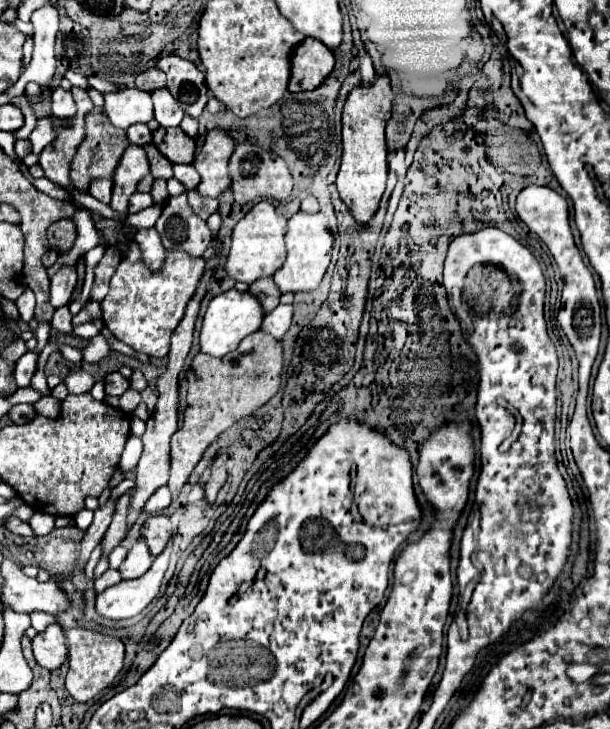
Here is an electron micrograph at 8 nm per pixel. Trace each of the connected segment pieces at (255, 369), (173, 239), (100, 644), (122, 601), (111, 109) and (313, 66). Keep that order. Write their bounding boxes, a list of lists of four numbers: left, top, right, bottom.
[[166,330,282,500],[156,192,212,256],[66,628,124,702],[94,542,172,620],[104,86,154,130],[290,38,334,92]]

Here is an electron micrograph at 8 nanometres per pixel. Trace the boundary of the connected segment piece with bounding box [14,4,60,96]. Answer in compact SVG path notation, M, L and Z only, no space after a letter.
M46 4L38 8L32 14L32 26L34 26L34 52L32 60L14 84L16 96L22 96L22 86L26 82L36 82L38 86L50 86L56 70L56 58L54 58L54 40L58 34L58 10L52 4Z

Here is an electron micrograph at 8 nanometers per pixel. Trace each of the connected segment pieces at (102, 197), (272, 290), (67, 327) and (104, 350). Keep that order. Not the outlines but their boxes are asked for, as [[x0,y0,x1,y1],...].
[[88,178,112,204],[248,278,280,314],[52,306,72,332],[78,334,110,362]]

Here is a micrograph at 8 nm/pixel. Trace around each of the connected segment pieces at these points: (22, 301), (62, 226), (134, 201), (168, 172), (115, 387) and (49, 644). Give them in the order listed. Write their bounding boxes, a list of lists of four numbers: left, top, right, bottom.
[[16,288,36,322],[48,218,76,252],[128,192,152,214],[144,144,172,178],[106,372,130,396],[32,622,68,672]]

